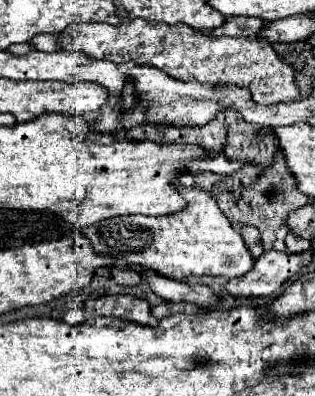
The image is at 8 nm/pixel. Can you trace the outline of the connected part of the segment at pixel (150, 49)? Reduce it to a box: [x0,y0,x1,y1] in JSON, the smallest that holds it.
[57,19,299,103]

